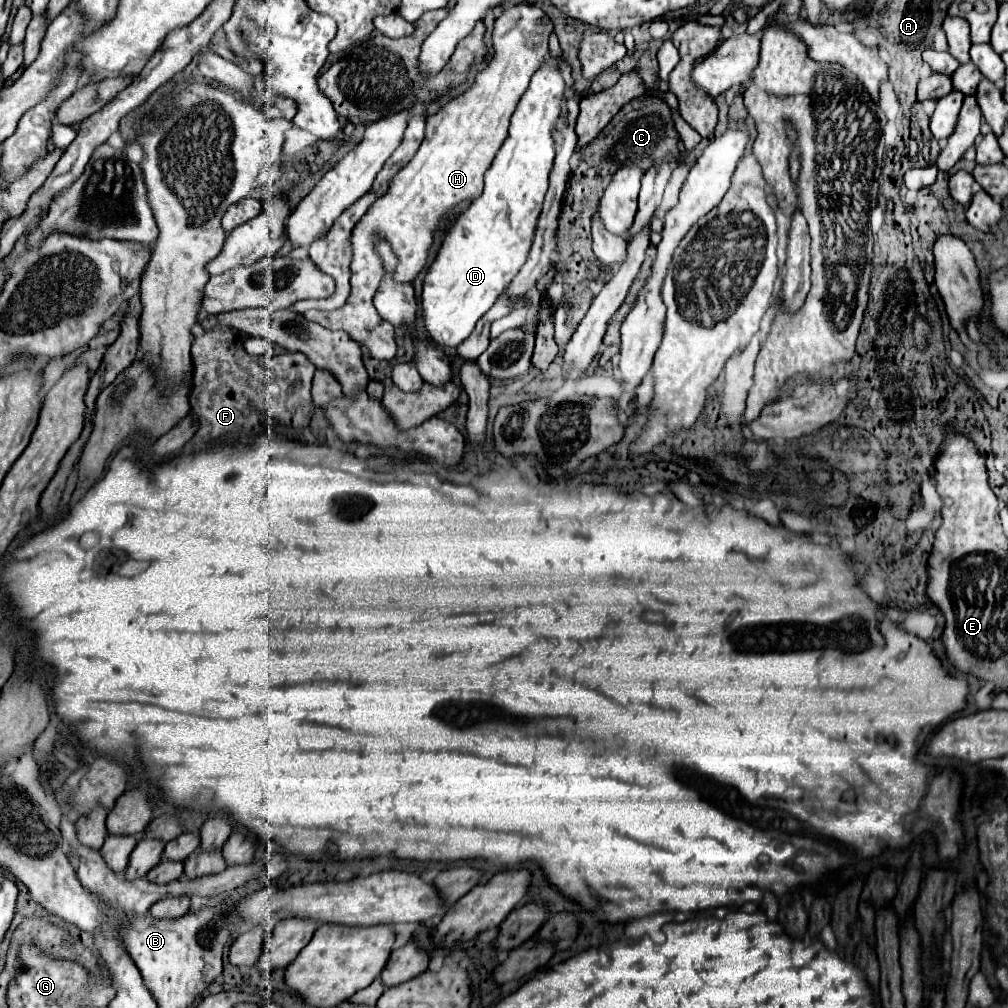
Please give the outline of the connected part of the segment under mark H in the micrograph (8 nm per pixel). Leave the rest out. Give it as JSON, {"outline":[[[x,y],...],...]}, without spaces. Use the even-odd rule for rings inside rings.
{"outline":[[[530,3],[512,6],[495,20],[493,52],[491,52],[493,56],[491,56],[491,62],[487,62],[487,68],[475,76],[475,82],[471,84],[471,88],[467,92],[463,92],[455,100],[447,102],[437,114],[427,116],[427,130],[425,130],[425,138],[423,138],[419,150],[395,174],[387,194],[377,198],[371,204],[371,208],[367,210],[367,214],[355,226],[355,230],[353,230],[353,260],[351,260],[351,296],[349,296],[347,304],[335,312],[305,312],[307,320],[319,322],[331,330],[345,330],[355,342],[363,344],[373,358],[391,360],[397,354],[395,328],[391,324],[369,324],[369,312],[373,312],[373,294],[377,292],[381,276],[383,276],[381,260],[375,256],[375,250],[373,250],[375,238],[381,236],[381,238],[387,238],[391,242],[395,254],[399,256],[397,270],[405,270],[405,280],[411,282],[427,262],[427,250],[433,242],[433,232],[437,230],[441,216],[449,208],[453,208],[455,204],[459,204],[463,200],[473,200],[483,192],[483,174],[491,166],[495,154],[499,152],[501,144],[507,138],[509,118],[515,112],[519,98],[527,90],[531,76],[545,62],[545,56],[549,52],[547,42],[549,42],[551,32],[553,32],[553,24],[547,18],[547,14],[541,8]]]}

